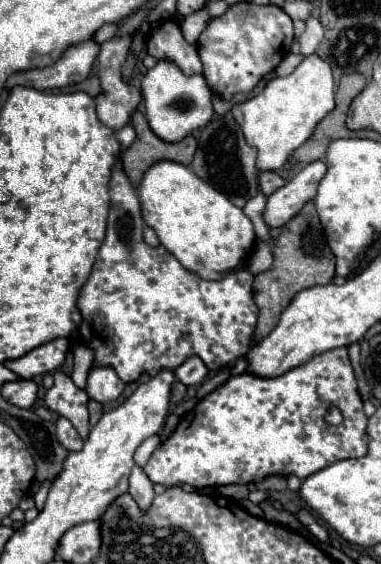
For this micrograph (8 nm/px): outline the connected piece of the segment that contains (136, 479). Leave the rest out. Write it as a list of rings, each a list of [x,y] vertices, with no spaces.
[[[138,465],[130,473],[130,491],[128,493],[132,495],[132,499],[136,499],[136,503],[142,511],[146,511],[152,505],[152,499],[154,499],[152,483]]]

